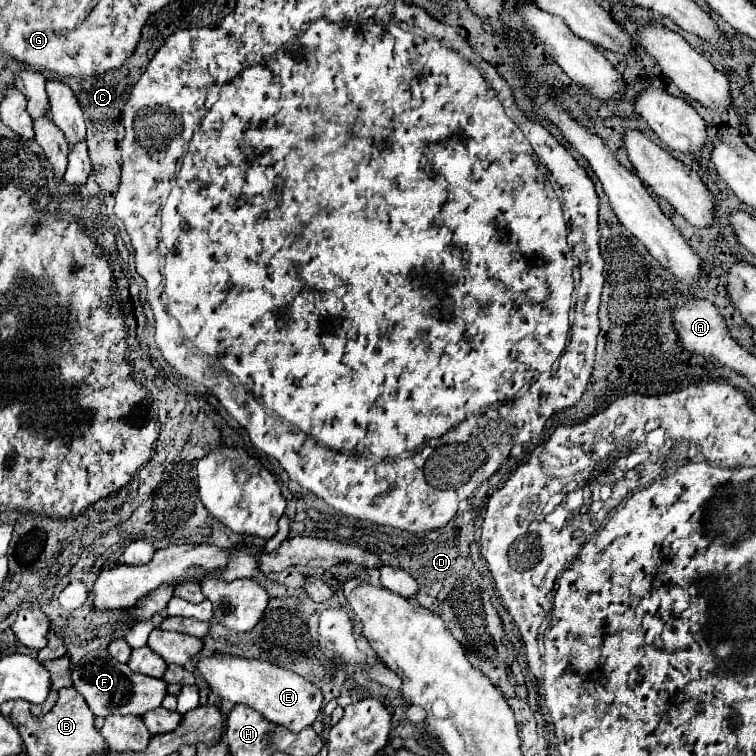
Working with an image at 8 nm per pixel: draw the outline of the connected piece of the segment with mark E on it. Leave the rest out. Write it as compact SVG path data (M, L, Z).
M216 654L200 660L198 674L208 682L210 690L218 694L222 700L230 704L244 704L252 710L258 710L270 722L282 724L292 732L300 732L312 726L322 710L324 696L318 686L290 670L266 666L266 662L262 660L244 660Z

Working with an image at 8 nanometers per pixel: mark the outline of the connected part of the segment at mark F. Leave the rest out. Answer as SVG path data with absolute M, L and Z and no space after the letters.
M106 648L92 650L82 660L78 660L72 666L72 680L74 680L74 688L86 698L94 716L108 716L108 714L142 716L144 712L150 712L162 704L168 688L168 682L132 672L126 664L116 662Z

